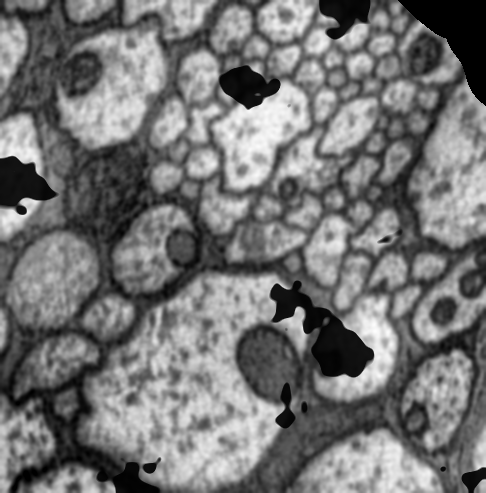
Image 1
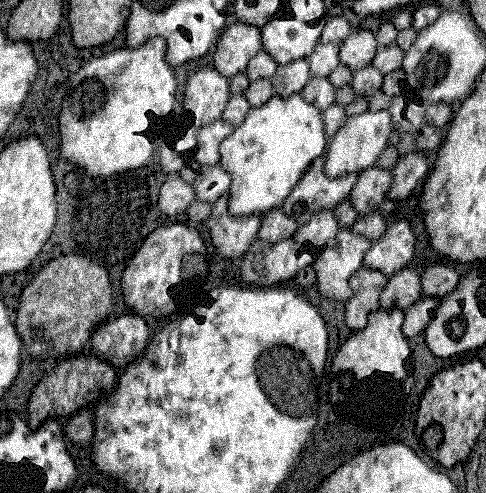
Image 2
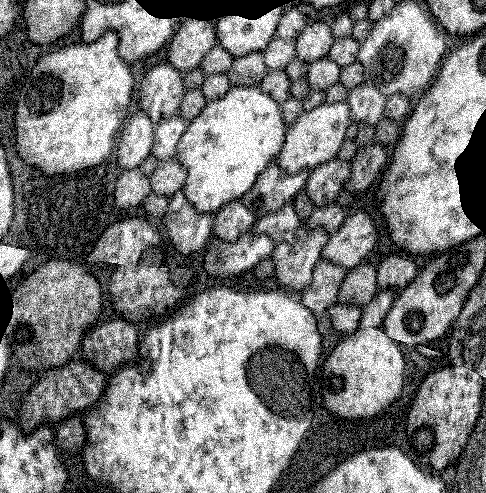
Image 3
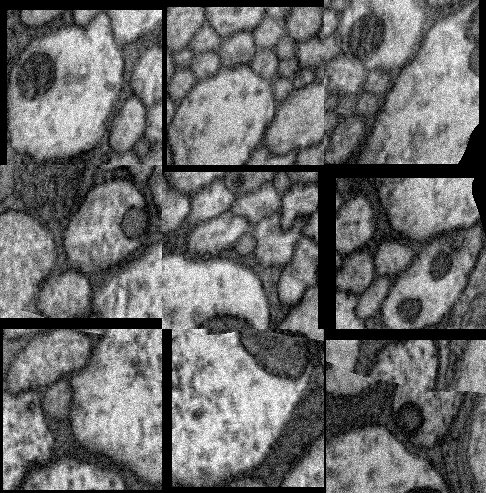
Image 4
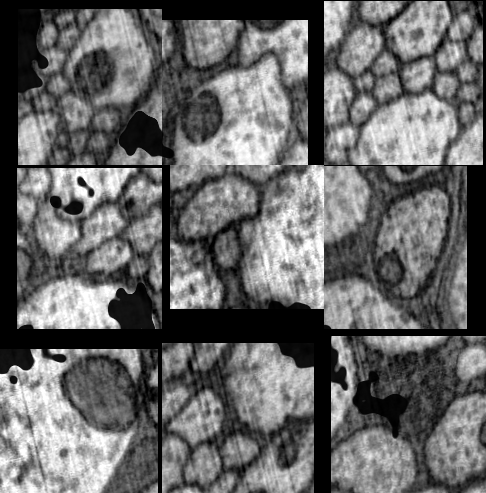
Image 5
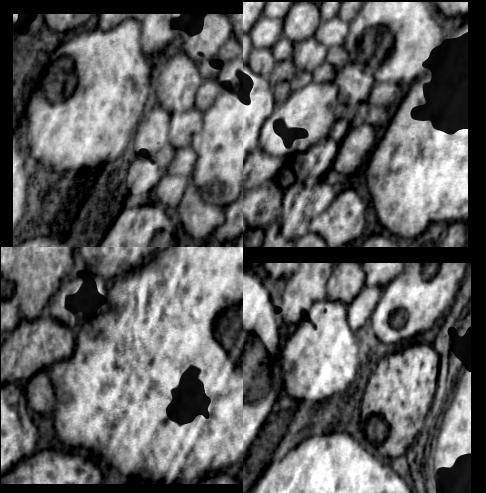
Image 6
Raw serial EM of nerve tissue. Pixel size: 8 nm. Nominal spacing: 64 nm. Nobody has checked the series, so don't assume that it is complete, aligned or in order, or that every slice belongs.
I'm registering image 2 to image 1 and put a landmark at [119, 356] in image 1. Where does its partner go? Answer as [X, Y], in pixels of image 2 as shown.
[135, 378]

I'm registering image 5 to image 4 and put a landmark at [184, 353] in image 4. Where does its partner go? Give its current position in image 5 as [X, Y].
[10, 405]

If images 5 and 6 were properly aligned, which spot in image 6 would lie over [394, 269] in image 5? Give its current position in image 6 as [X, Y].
[381, 426]

